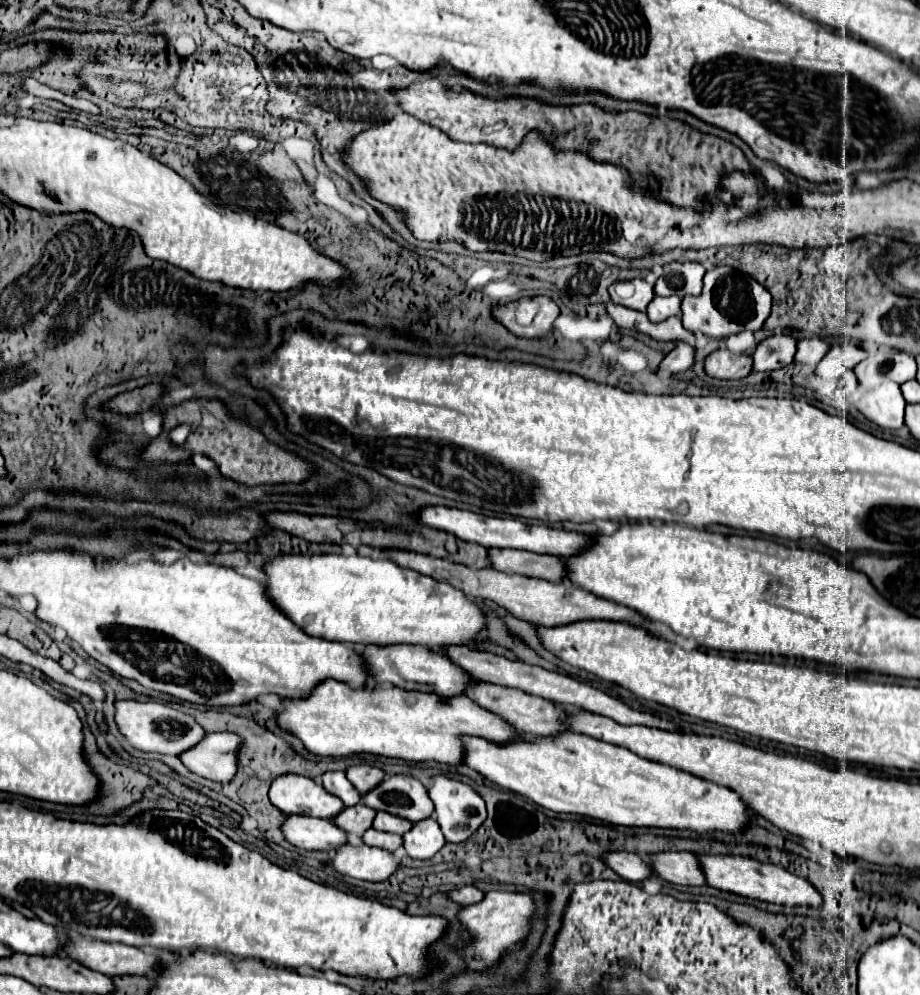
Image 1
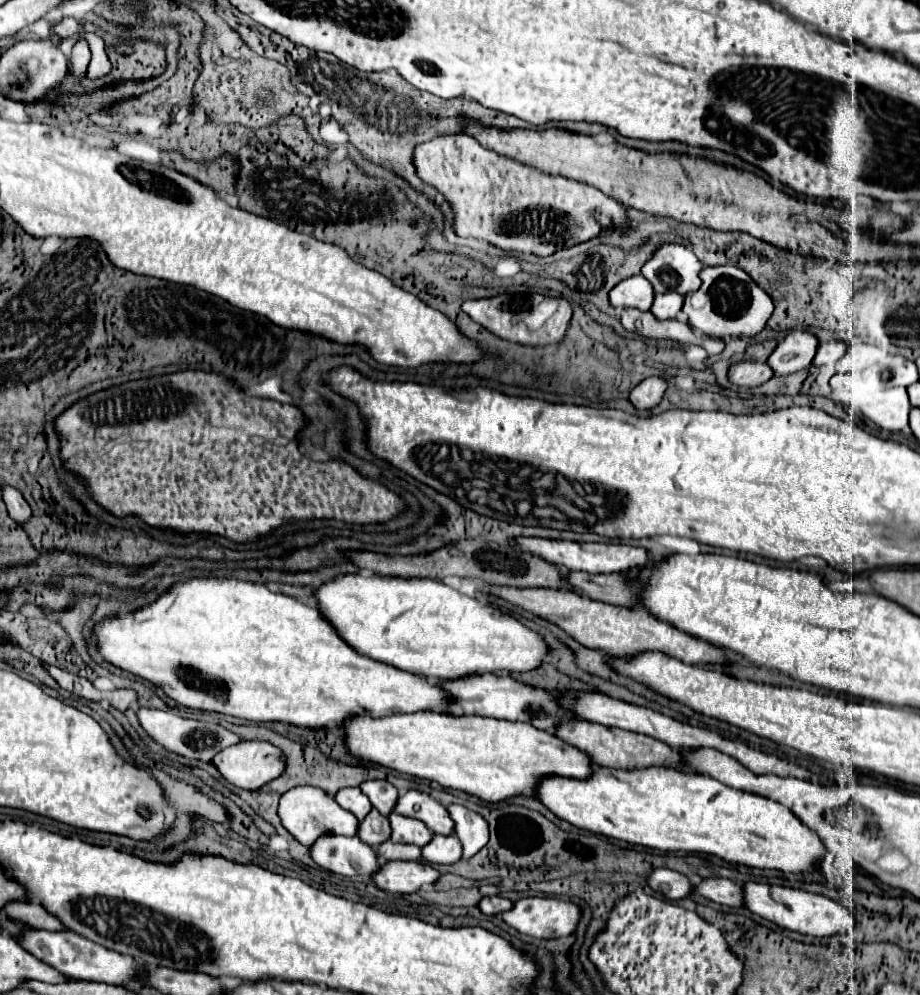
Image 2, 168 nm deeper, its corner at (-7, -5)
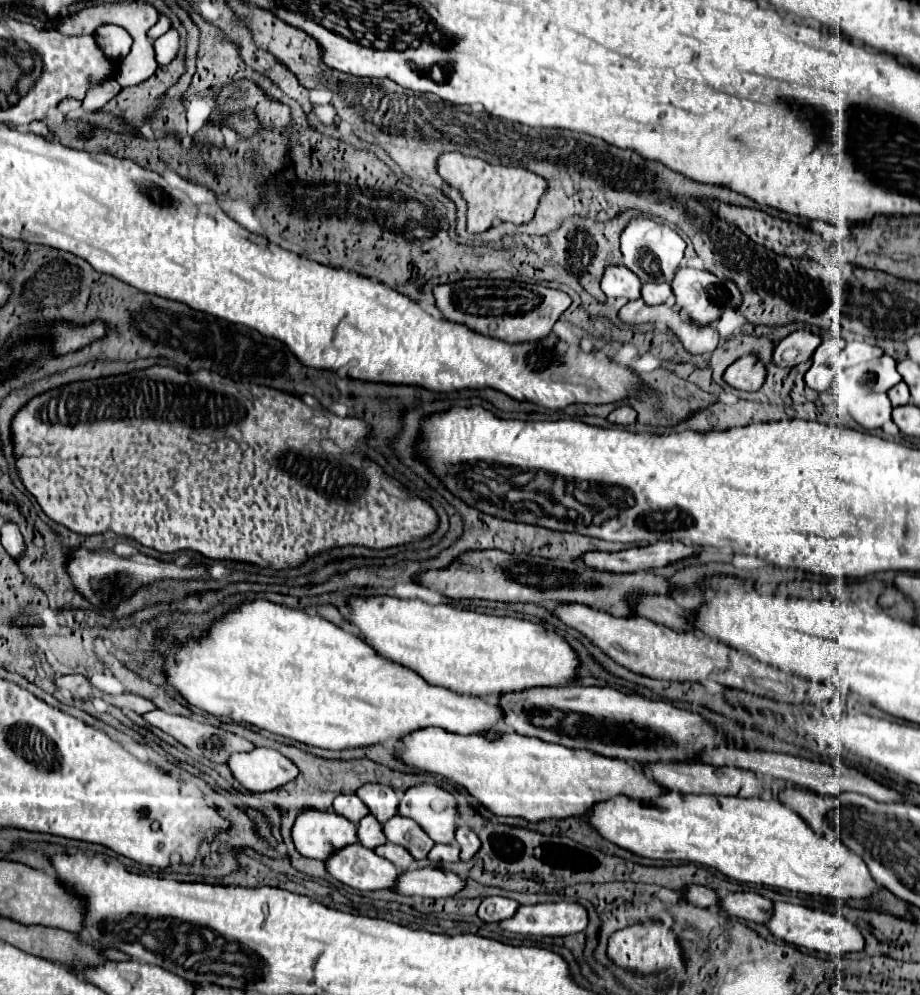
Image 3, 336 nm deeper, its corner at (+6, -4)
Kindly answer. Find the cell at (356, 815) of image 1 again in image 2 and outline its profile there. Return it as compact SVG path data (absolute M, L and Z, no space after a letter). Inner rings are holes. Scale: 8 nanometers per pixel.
M375 809L359 825L359 839L371 847L379 847L379 843L387 841L389 837L391 837L389 819L379 815L379 811Z

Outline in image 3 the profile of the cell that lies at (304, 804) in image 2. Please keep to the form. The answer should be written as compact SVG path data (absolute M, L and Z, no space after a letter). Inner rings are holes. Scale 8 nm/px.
M304 808L298 812L292 826L292 840L302 856L316 860L324 860L330 850L358 842L356 824L334 810L318 808Z

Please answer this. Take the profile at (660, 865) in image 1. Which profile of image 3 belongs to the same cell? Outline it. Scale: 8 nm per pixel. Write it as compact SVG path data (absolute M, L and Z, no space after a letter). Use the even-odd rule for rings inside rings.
M730 892L718 902L730 916L738 916L744 920L760 922L760 924L766 922L772 910L772 902L756 892Z

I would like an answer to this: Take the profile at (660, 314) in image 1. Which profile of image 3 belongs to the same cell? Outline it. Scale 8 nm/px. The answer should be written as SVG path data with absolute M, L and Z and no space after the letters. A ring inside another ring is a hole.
M644 284L642 286L642 300L648 304L648 306L658 306L658 304L668 304L672 306L674 304L674 294L670 290L670 284Z

